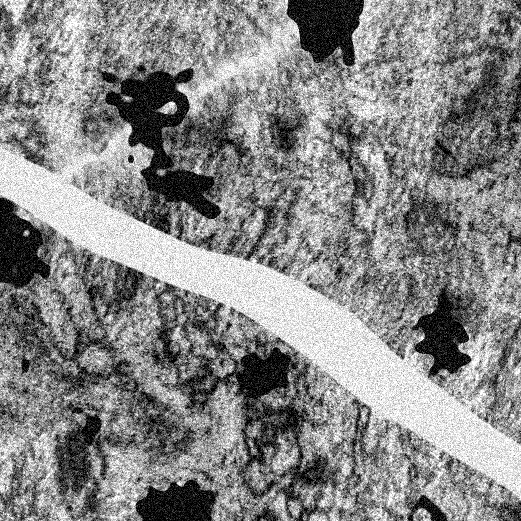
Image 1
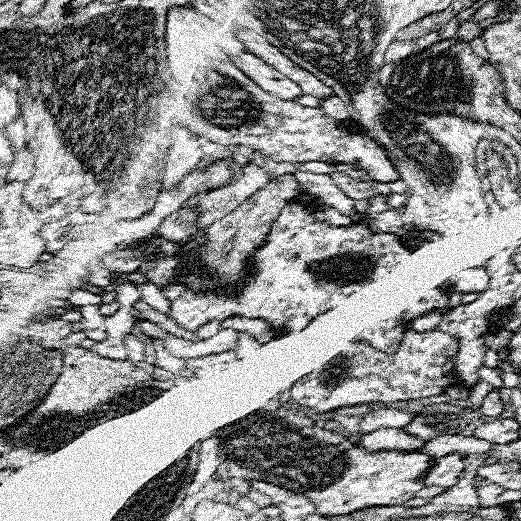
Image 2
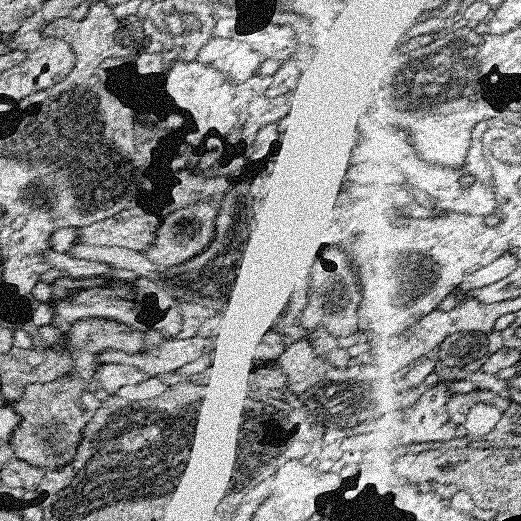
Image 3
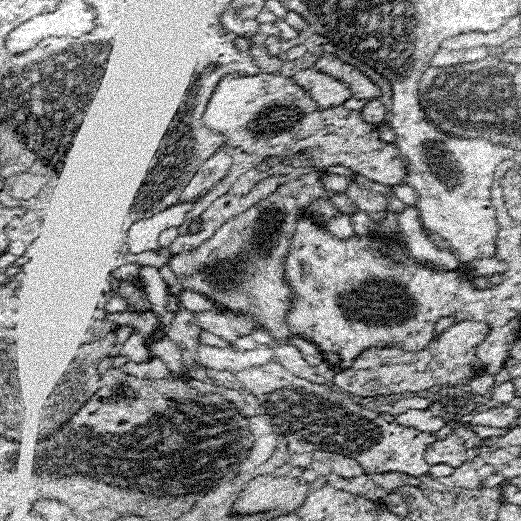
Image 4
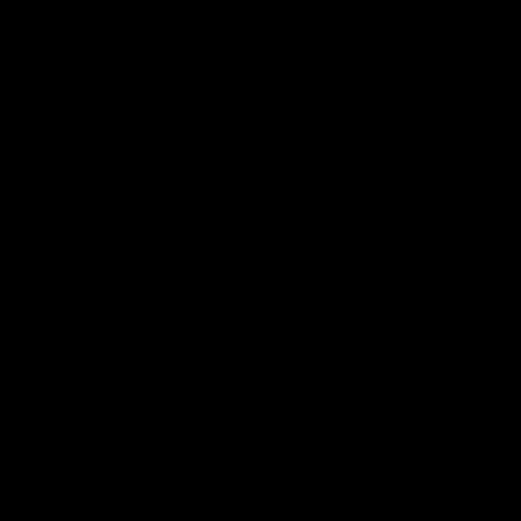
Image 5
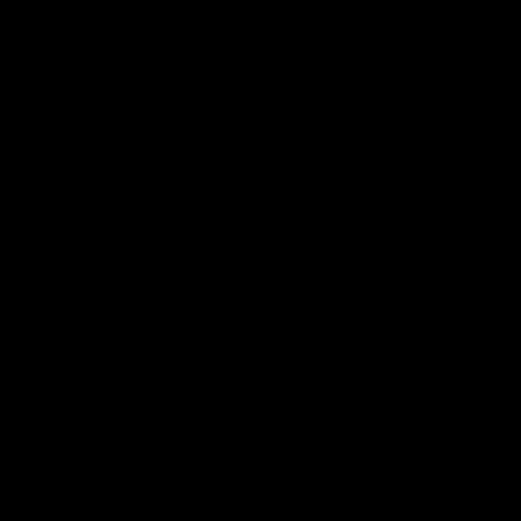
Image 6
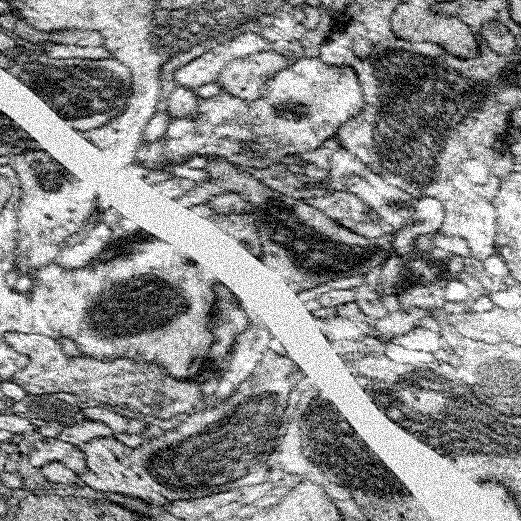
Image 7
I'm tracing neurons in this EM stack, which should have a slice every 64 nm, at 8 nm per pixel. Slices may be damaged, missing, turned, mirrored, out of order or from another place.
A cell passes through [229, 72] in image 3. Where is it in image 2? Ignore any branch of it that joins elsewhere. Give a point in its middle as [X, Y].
[269, 80]

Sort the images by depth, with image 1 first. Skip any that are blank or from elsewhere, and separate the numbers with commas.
1, 2, 4, 7, 3

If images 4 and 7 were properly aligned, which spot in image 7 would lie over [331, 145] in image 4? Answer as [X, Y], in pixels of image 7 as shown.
[224, 138]

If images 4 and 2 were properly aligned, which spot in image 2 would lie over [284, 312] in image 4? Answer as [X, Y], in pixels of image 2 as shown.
[252, 291]

